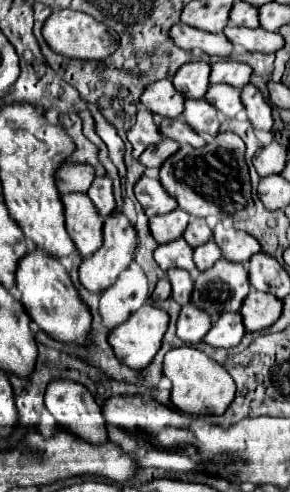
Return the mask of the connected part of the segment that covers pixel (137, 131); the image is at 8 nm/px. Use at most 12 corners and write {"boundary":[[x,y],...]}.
{"boundary":[[139,108],[127,130],[133,158],[159,144],[163,136],[153,112]]}

